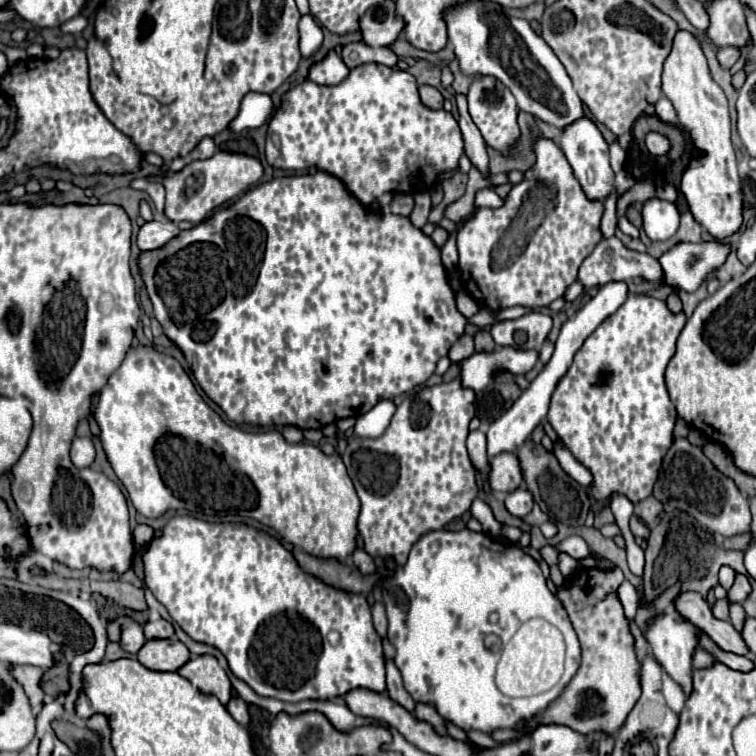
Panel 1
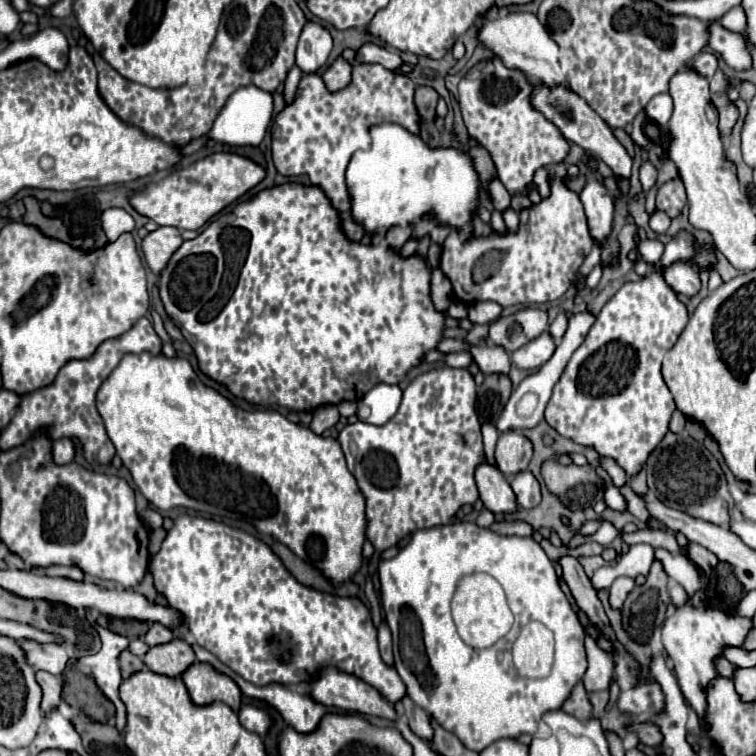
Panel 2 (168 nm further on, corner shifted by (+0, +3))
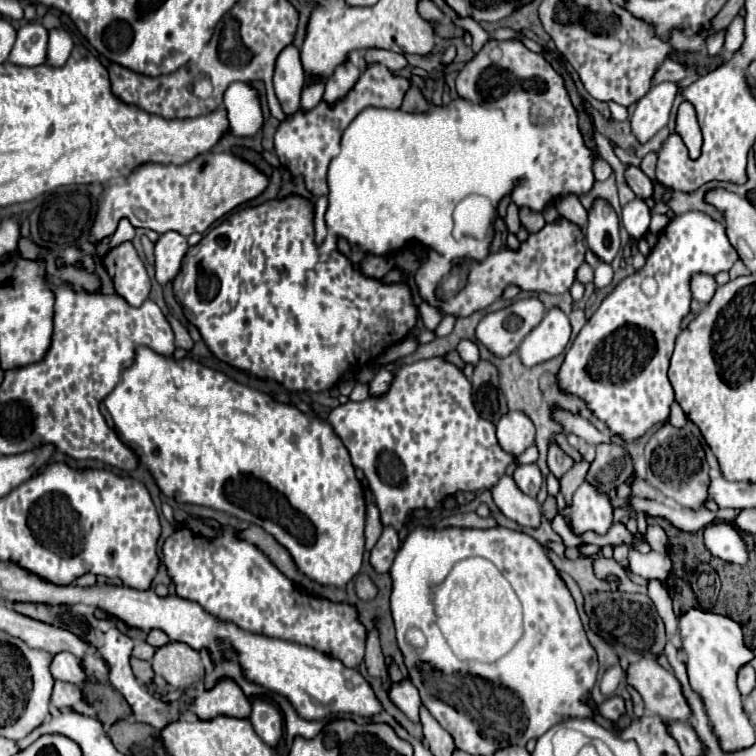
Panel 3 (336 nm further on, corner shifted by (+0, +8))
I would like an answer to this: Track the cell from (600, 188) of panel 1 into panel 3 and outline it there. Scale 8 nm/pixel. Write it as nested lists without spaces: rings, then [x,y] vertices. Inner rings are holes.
[[[603,199],[595,201],[593,209],[589,211],[585,241],[587,241],[587,247],[593,251],[593,255],[603,263],[611,263],[621,249],[619,219],[617,219],[613,207],[609,203],[605,203]]]

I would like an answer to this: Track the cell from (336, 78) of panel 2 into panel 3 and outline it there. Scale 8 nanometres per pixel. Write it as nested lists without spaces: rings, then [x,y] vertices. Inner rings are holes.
[[[345,63],[345,65],[339,65],[333,73],[333,77],[329,77],[329,81],[325,83],[325,95],[323,95],[323,101],[333,107],[335,103],[339,103],[341,99],[347,97],[347,93],[353,89],[353,85],[359,81],[361,77],[361,71],[353,65],[353,63]]]

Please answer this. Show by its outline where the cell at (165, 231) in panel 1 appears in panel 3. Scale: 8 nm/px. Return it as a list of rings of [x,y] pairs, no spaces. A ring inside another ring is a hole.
[[[169,231],[159,237],[159,241],[155,243],[155,277],[161,285],[167,285],[177,277],[181,269],[181,259],[185,257],[187,249],[189,243],[179,233]]]

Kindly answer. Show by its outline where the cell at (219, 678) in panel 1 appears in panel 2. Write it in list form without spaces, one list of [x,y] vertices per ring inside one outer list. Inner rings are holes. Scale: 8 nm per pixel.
[[[193,662],[183,674],[181,680],[185,682],[191,700],[199,706],[211,702],[225,702],[235,712],[241,706],[241,690],[239,686],[225,674],[217,672],[211,664]]]

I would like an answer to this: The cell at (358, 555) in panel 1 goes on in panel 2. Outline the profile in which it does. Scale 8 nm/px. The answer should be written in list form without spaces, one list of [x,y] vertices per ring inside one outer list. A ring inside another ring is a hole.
[[[459,522],[459,524],[445,524],[445,526],[433,526],[433,528],[425,528],[425,530],[417,530],[411,538],[411,542],[391,560],[379,560],[377,562],[377,572],[379,572],[379,580],[381,580],[381,600],[383,600],[383,610],[385,610],[385,620],[391,628],[391,634],[393,634],[393,654],[395,654],[395,670],[397,674],[401,676],[401,680],[405,682],[407,686],[407,696],[417,704],[421,706],[423,710],[427,710],[445,730],[449,732],[455,732],[461,742],[465,742],[465,746],[469,746],[471,750],[475,752],[481,752],[485,746],[489,746],[491,742],[499,740],[499,738],[517,738],[519,734],[535,734],[537,732],[537,724],[541,720],[541,716],[545,712],[551,712],[551,710],[559,710],[561,704],[565,702],[565,698],[571,694],[573,686],[583,678],[585,670],[587,670],[587,658],[585,658],[585,646],[583,646],[583,638],[585,638],[585,632],[581,628],[581,622],[579,618],[575,616],[575,612],[571,610],[565,594],[561,592],[559,588],[559,582],[557,582],[557,574],[553,570],[553,564],[551,560],[547,558],[547,554],[543,552],[543,548],[533,540],[533,538],[527,538],[527,536],[499,536],[495,532],[491,532],[489,528],[479,528],[477,524],[469,524],[469,522]],[[475,572],[485,572],[489,576],[493,576],[497,582],[501,582],[505,594],[507,594],[507,602],[511,606],[511,612],[515,616],[515,624],[513,628],[509,630],[509,634],[505,636],[505,644],[501,642],[503,648],[485,648],[485,650],[479,650],[479,648],[473,648],[469,644],[465,644],[457,632],[457,626],[453,622],[453,616],[451,616],[451,600],[453,600],[453,594],[459,586],[459,580],[463,576],[471,576]],[[531,620],[539,620],[543,622],[545,626],[549,626],[549,630],[553,630],[555,634],[555,664],[553,664],[553,670],[549,674],[549,678],[543,678],[543,680],[521,680],[521,678],[513,678],[513,664],[511,664],[511,644],[513,640],[517,638],[521,626],[525,626],[525,622],[531,622]]]

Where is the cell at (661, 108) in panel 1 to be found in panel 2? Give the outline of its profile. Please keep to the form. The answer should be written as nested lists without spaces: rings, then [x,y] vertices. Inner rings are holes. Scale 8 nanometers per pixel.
[[[657,94],[647,106],[647,118],[661,128],[669,124],[671,114],[673,114],[673,102],[669,94]]]

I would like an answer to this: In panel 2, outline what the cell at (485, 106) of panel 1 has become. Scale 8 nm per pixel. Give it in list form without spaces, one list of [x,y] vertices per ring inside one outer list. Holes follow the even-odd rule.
[[[491,58],[473,66],[459,82],[459,106],[469,130],[469,136],[489,150],[497,168],[497,176],[509,194],[523,192],[533,184],[533,172],[539,166],[549,166],[551,176],[565,176],[563,158],[569,150],[561,132],[535,112],[529,104],[531,86],[517,70],[509,70],[501,60]]]

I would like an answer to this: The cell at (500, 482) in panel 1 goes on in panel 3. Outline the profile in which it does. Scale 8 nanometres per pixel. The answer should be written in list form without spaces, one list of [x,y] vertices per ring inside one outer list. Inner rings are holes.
[[[509,411],[497,423],[499,445],[513,455],[521,455],[535,439],[535,425],[523,411]]]

